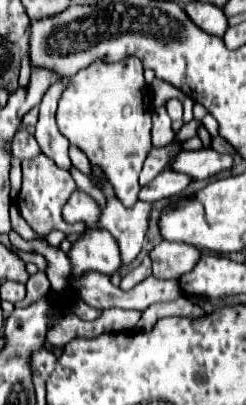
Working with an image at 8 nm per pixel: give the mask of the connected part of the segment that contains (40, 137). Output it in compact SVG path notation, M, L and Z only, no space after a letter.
M55 80L51 84L51 88L45 92L41 104L39 104L39 120L35 126L35 140L39 142L39 148L43 154L47 154L59 168L63 170L71 170L71 162L67 156L67 148L69 148L69 140L59 132L57 124L55 124L55 108L57 108L57 100L63 92L65 84L59 84L59 80Z

